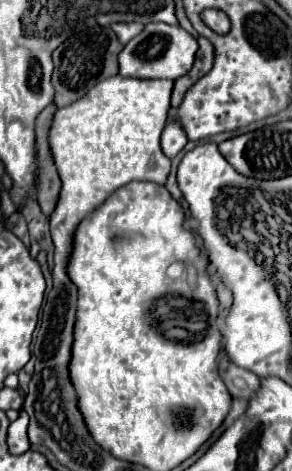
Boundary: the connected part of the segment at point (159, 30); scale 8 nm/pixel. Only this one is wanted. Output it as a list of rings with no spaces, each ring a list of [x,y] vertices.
[[[148,23],[144,31],[132,37],[118,55],[118,67],[122,77],[138,77],[138,79],[178,79],[192,69],[194,55],[198,51],[196,39],[186,33],[182,27],[164,25],[164,23]]]

